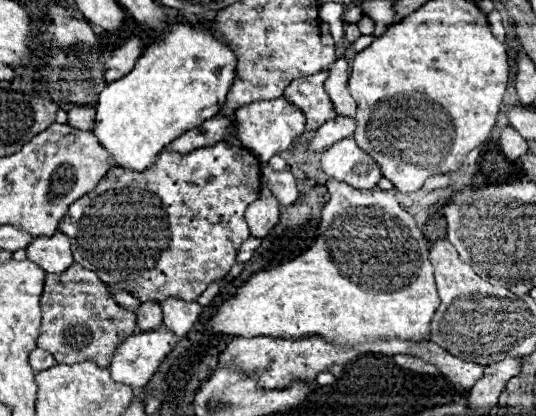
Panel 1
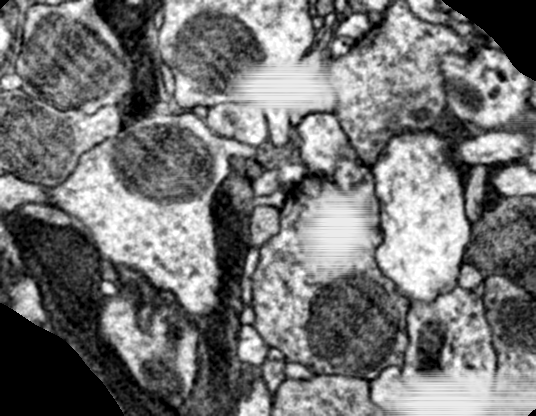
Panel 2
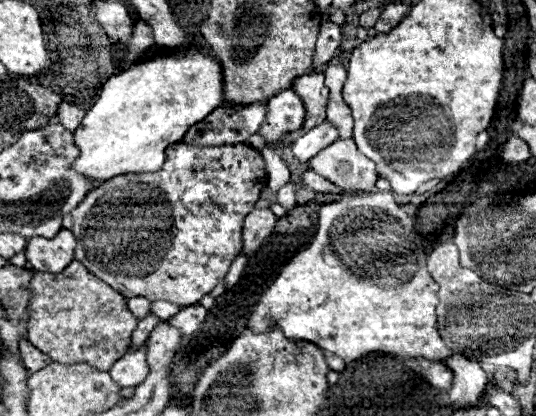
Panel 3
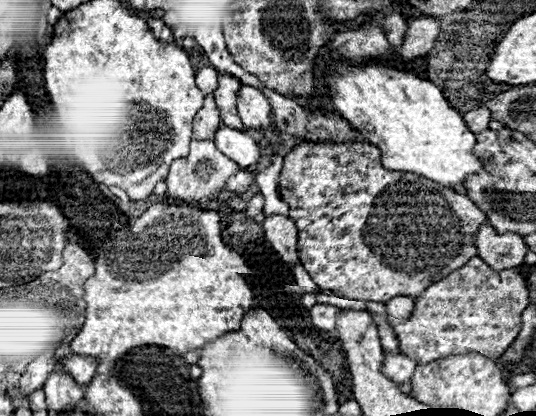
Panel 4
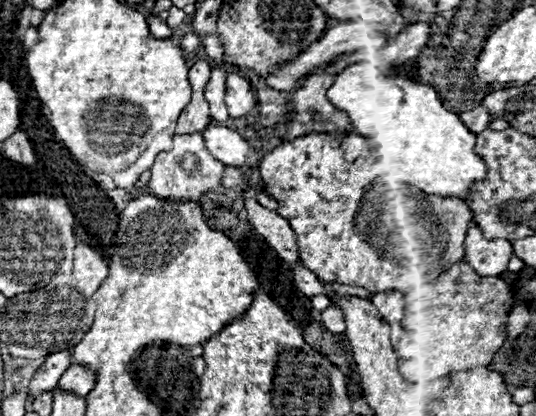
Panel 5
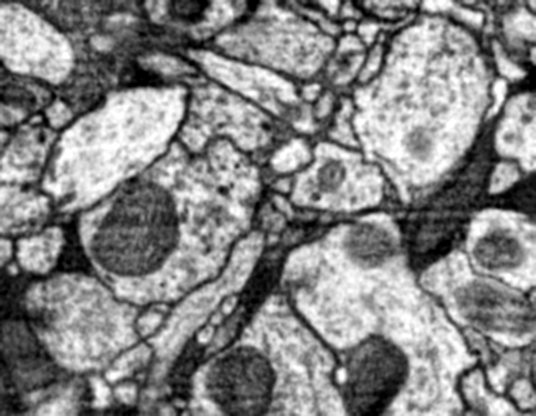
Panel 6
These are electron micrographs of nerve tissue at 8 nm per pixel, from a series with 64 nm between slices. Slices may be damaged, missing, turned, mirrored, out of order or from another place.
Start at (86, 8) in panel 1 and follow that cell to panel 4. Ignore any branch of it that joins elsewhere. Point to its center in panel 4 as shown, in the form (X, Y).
(421, 37)

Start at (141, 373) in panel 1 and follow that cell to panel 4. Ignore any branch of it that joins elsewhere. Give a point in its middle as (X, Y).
(396, 366)

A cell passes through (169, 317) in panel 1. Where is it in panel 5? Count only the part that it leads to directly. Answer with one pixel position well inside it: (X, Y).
(333, 321)

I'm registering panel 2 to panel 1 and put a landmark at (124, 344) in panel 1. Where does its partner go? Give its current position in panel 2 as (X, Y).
(276, 406)

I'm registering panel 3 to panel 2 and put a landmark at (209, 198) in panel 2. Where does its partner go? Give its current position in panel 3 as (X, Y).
(317, 241)

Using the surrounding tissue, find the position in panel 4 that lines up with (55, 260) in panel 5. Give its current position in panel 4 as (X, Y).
(40, 258)

